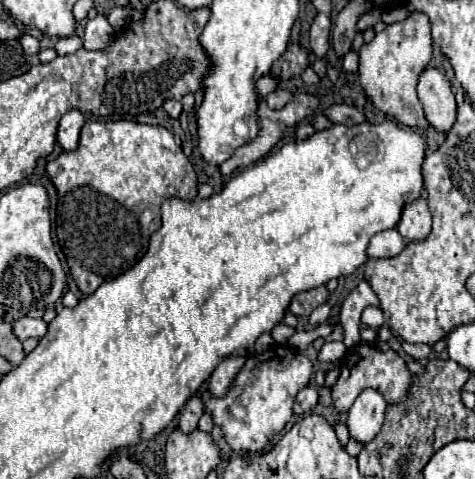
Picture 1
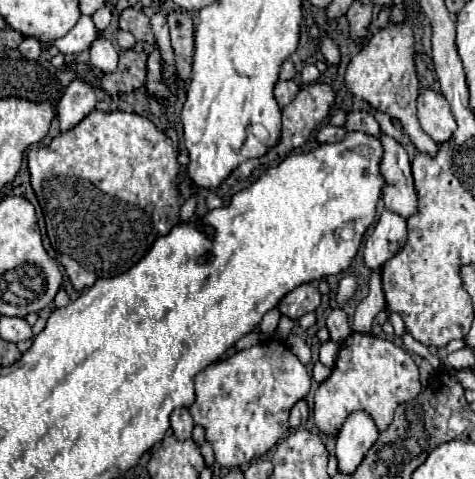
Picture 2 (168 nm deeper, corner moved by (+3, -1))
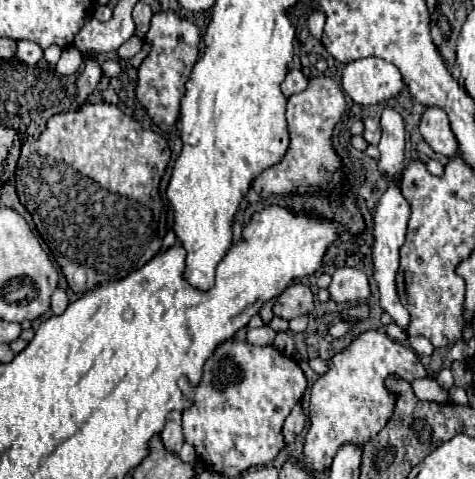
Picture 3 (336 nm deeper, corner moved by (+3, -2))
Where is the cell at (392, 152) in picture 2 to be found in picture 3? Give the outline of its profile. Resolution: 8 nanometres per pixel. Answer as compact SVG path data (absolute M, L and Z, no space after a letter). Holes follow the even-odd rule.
M385 108L381 112L381 128L383 136L379 142L381 158L379 158L379 170L387 172L389 178L397 176L403 166L403 148L405 148L405 124L397 110Z

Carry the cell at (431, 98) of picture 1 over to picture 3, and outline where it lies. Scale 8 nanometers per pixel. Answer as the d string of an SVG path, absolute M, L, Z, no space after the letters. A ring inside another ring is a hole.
M427 108L421 116L419 130L425 142L443 156L455 156L457 152L457 138L449 126L449 118L441 108Z

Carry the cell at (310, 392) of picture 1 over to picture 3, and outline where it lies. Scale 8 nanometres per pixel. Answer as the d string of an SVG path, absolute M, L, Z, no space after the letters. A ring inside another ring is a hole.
M297 404L291 414L287 416L285 424L283 424L283 436L285 436L285 442L291 444L295 440L295 436L301 434L301 430L305 428L305 414L303 414L303 408L301 404Z

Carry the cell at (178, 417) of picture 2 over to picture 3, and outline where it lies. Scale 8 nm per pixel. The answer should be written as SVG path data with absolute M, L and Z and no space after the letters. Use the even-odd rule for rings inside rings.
M169 412L167 416L167 422L165 422L165 428L161 432L161 442L163 446L177 454L183 446L183 430L181 430L181 412Z

